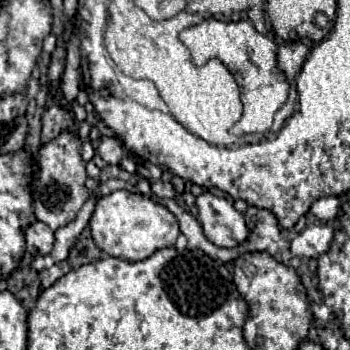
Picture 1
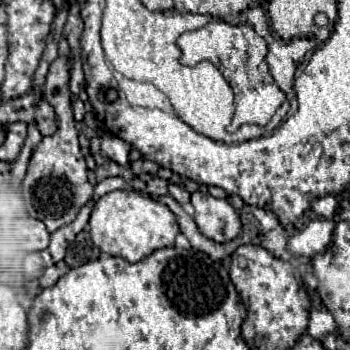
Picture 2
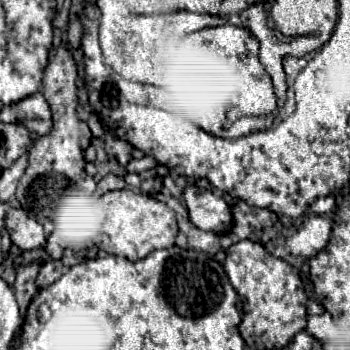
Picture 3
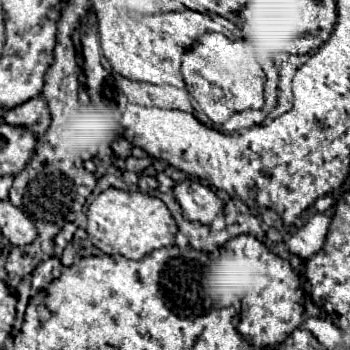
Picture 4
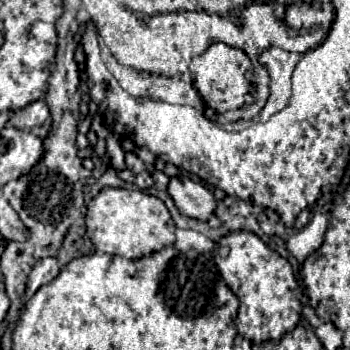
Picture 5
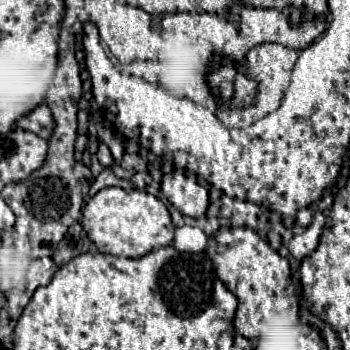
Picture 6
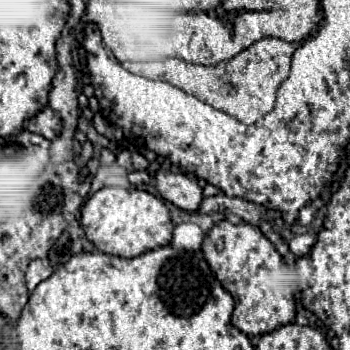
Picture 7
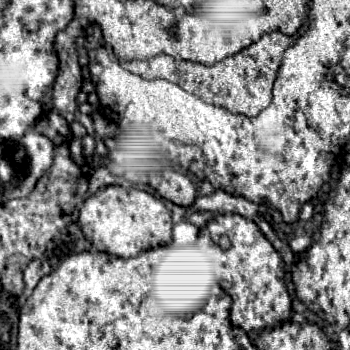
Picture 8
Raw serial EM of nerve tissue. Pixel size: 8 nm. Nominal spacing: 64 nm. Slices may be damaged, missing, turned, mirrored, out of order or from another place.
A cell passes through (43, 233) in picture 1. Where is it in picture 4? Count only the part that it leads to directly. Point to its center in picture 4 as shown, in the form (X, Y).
(17, 228)

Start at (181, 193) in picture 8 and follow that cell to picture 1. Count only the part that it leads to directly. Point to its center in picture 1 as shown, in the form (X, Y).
(222, 223)

